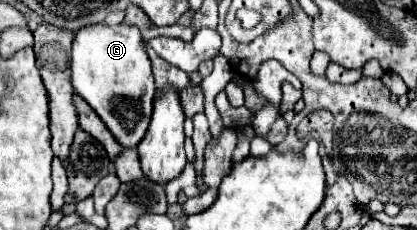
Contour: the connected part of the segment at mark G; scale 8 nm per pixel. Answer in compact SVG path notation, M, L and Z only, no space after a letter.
M94 23L78 29L72 41L70 69L70 85L98 113L116 141L124 147L138 145L148 129L156 91L140 29L128 23Z

